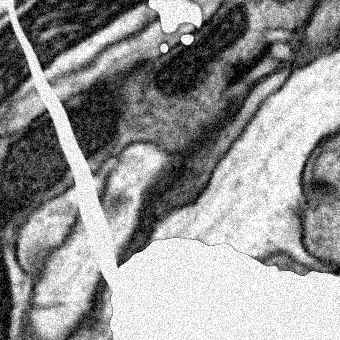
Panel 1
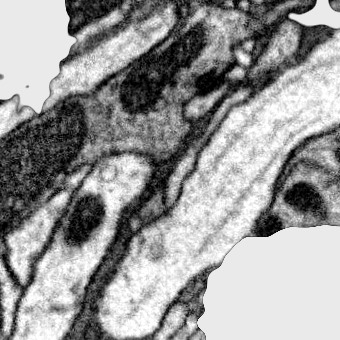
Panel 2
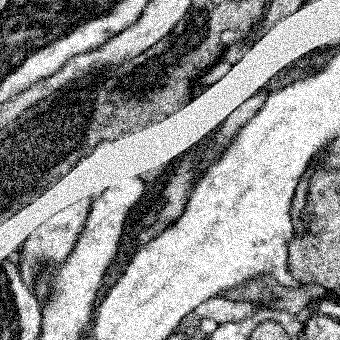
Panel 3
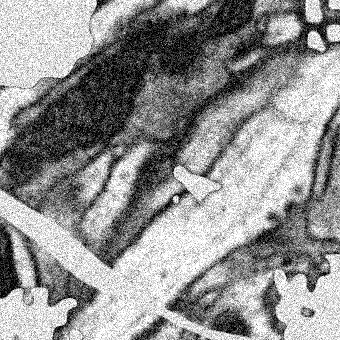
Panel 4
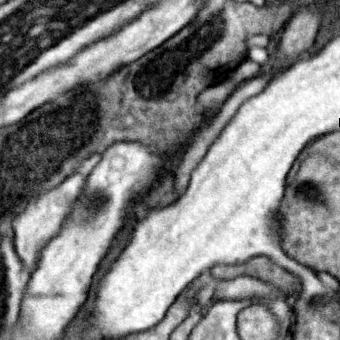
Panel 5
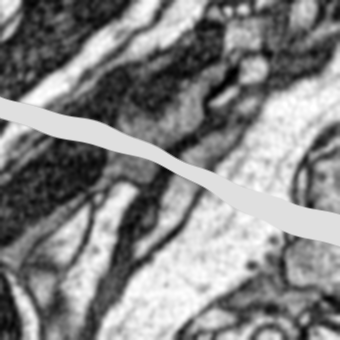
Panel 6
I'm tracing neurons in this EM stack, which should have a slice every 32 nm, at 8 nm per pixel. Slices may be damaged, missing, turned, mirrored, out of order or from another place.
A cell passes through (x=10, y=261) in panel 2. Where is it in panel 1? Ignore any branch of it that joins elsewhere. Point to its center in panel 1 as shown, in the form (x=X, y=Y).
(x=48, y=227)

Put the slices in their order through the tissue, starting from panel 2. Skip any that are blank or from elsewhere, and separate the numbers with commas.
2, 5, 1, 3, 6, 4

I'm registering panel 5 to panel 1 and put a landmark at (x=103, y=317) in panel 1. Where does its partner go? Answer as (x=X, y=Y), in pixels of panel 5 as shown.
(x=95, y=309)

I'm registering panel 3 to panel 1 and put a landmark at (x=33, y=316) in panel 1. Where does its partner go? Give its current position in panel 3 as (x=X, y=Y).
(x=41, y=339)

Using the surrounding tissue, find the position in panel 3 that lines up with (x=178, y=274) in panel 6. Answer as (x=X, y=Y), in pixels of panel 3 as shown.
(x=179, y=261)

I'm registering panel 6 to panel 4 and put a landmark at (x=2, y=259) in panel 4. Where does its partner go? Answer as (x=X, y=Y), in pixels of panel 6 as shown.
(x=1, y=295)

